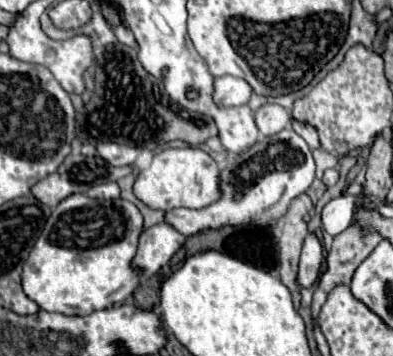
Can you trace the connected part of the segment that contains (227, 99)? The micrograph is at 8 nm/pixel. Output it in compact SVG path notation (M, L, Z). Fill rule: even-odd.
M221 76L215 78L215 90L213 90L213 102L217 106L241 106L247 104L251 96L251 86L235 76Z

